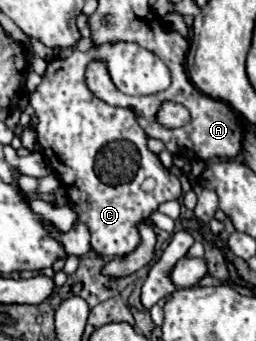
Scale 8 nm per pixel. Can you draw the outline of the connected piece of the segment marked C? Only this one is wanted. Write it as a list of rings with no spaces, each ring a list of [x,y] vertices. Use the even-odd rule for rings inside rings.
[[[116,43],[116,45],[102,45],[102,47],[92,47],[90,51],[80,53],[78,49],[62,59],[54,57],[48,61],[46,73],[42,75],[42,83],[30,93],[30,107],[34,109],[34,115],[38,117],[36,125],[36,135],[38,135],[38,145],[54,169],[54,173],[60,177],[62,187],[68,195],[68,201],[72,209],[78,213],[78,221],[86,223],[90,227],[92,235],[92,249],[98,255],[106,257],[124,257],[132,253],[140,245],[140,235],[136,235],[136,223],[146,221],[160,203],[170,201],[170,199],[180,199],[182,189],[180,181],[176,175],[172,175],[154,155],[148,147],[146,141],[148,137],[136,123],[136,117],[132,111],[122,109],[122,107],[112,107],[104,103],[102,99],[96,99],[94,93],[86,87],[86,67],[94,61],[100,61],[106,65],[106,69],[164,69],[164,63],[150,53],[148,49],[142,49],[136,43]],[[146,177],[154,177],[158,181],[158,187],[154,191],[142,191],[142,183]]]

